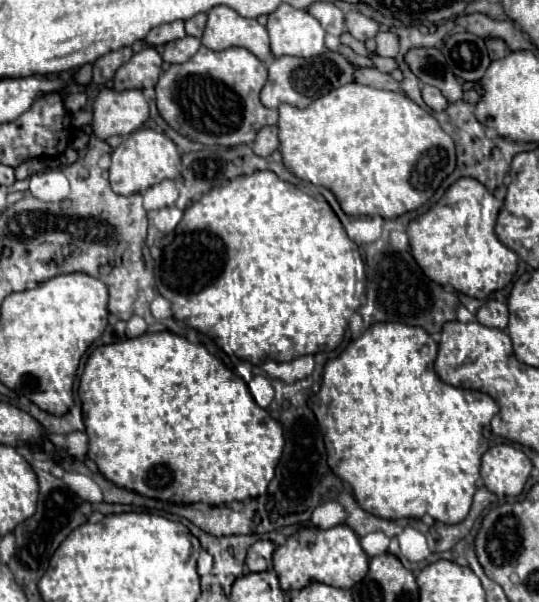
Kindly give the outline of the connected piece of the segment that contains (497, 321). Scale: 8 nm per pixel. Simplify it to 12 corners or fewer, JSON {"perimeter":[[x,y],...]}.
{"perimeter":[[497,299],[485,301],[477,321],[485,327],[505,329],[509,311]]}

